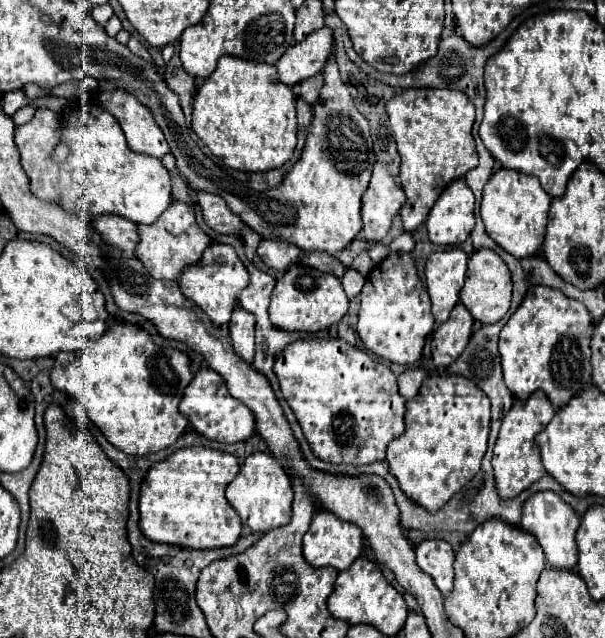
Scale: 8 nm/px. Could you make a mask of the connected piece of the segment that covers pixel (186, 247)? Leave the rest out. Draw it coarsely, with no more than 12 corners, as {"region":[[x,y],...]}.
{"region":[[177,200],[137,226],[135,254],[159,280],[179,280],[211,238]]}

